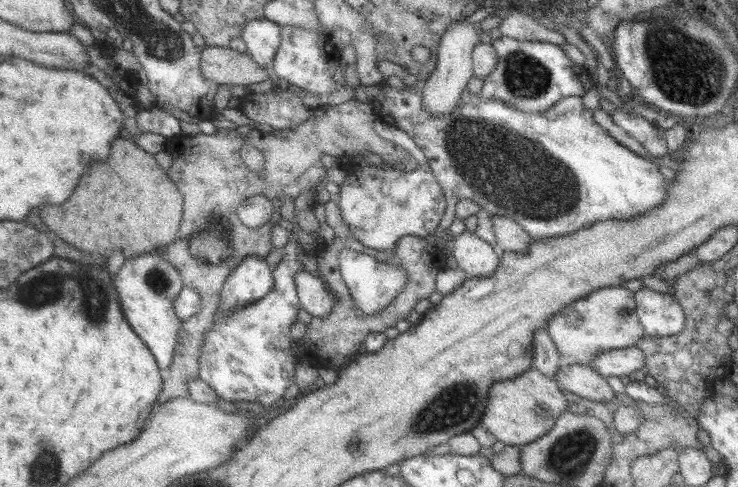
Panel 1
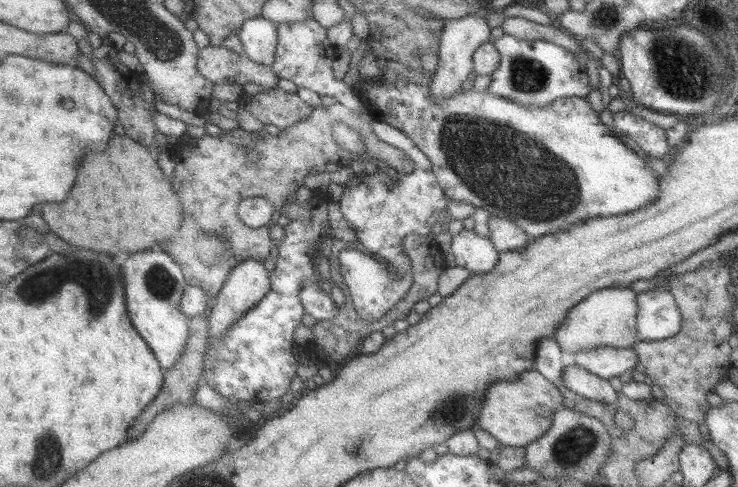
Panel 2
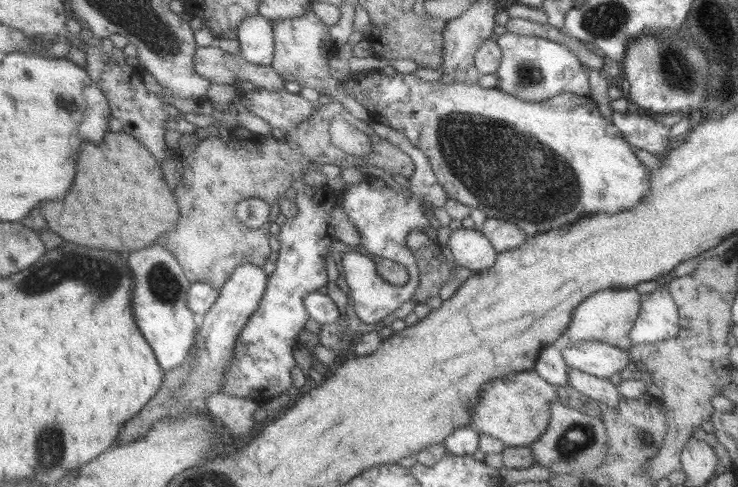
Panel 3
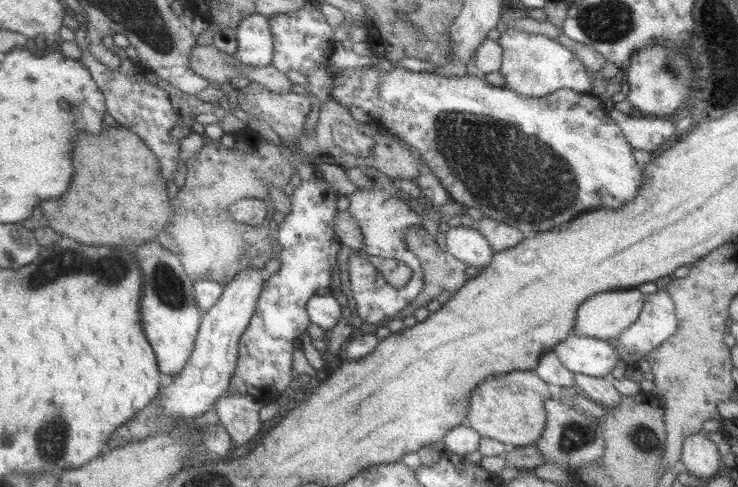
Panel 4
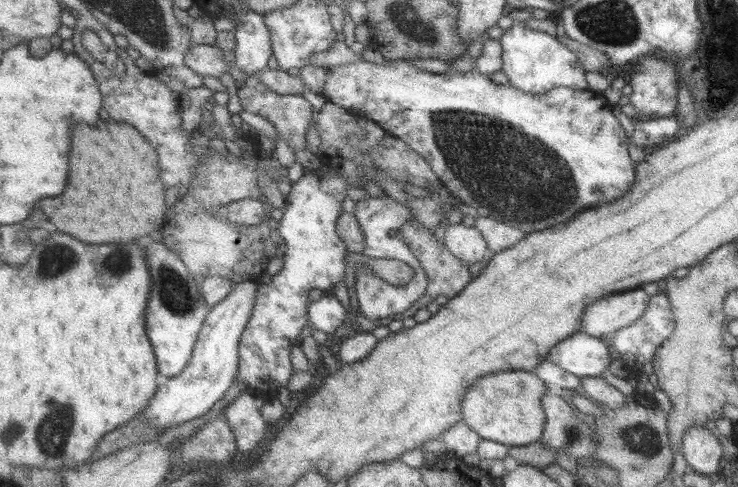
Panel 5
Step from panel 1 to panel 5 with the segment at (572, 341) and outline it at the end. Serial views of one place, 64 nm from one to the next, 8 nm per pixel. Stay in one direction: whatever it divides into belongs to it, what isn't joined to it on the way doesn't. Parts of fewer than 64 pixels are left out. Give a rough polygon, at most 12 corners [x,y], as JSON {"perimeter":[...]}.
{"perimeter":[[643,288],[603,296],[583,308],[579,332],[593,338],[639,320]]}

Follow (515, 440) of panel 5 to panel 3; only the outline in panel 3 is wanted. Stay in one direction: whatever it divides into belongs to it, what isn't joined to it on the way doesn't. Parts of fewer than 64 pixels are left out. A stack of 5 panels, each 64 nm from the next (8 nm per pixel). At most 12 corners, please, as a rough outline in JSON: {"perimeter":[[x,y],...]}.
{"perimeter":[[533,370],[491,380],[471,424],[509,448],[543,438],[559,394]]}

